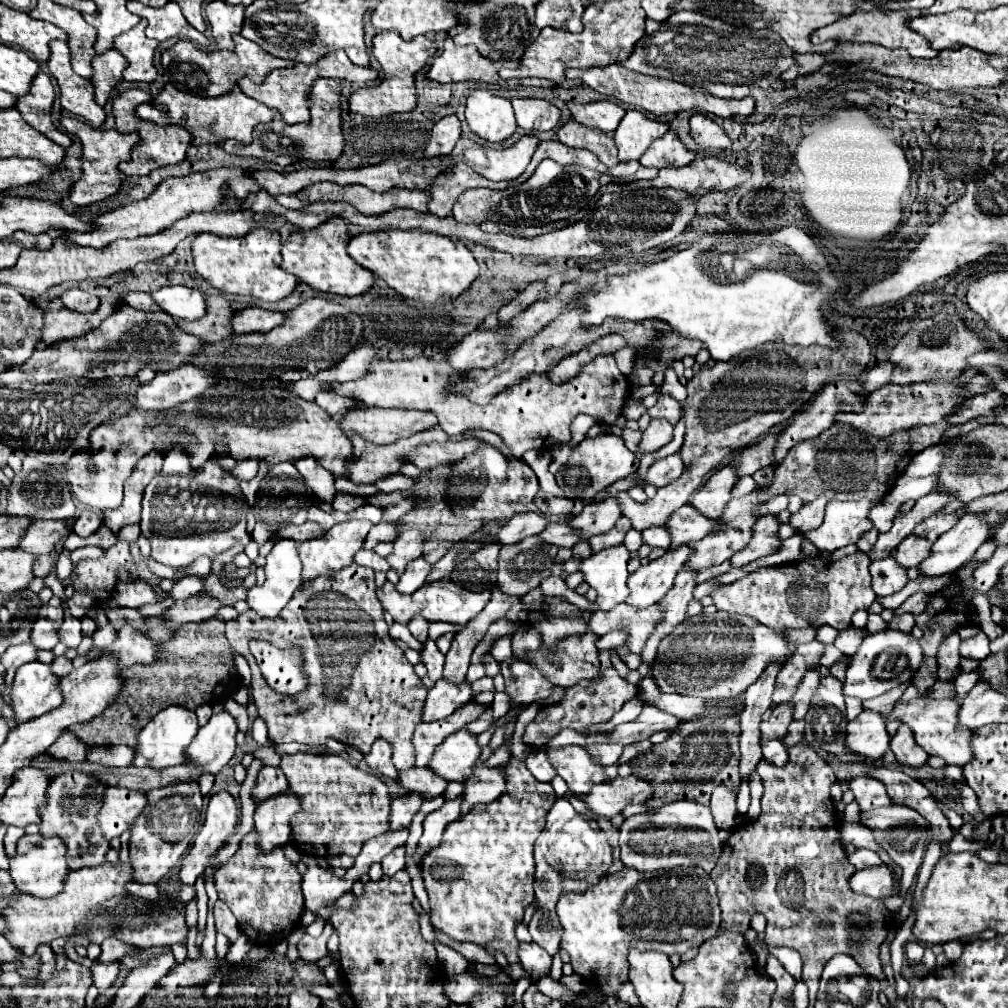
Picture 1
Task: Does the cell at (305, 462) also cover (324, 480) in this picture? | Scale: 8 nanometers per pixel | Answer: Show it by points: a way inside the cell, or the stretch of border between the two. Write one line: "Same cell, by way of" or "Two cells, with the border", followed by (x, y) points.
Same cell, by way of (312, 474)

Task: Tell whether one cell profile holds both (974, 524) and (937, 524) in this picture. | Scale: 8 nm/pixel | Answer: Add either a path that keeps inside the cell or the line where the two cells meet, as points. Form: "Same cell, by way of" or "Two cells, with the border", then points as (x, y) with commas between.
Two cells, with the border (933, 544), (942, 533), (956, 525), (959, 515)

